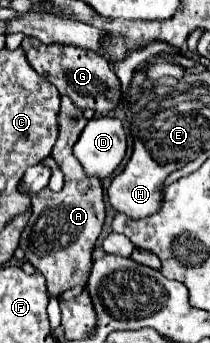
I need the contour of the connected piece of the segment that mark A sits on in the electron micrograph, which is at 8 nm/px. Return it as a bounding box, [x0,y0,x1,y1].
[21,96,105,298]

